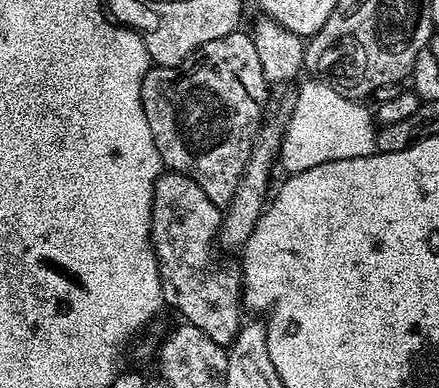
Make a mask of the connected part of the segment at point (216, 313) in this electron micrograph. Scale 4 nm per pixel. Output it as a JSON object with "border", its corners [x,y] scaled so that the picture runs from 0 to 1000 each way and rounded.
{"border":[[[392,438],[369,441],[367,456],[353,469],[349,492],[349,580],[339,611],[349,616],[349,652],[358,660],[358,693],[367,709],[367,768],[412,812],[410,822],[424,835],[453,840],[462,861],[481,871],[481,881],[506,892],[531,884],[540,853],[554,832],[554,735],[547,688],[494,691],[485,673],[485,626],[503,598],[508,546],[497,528],[472,510],[472,500],[444,472],[440,456],[419,443]]]}

